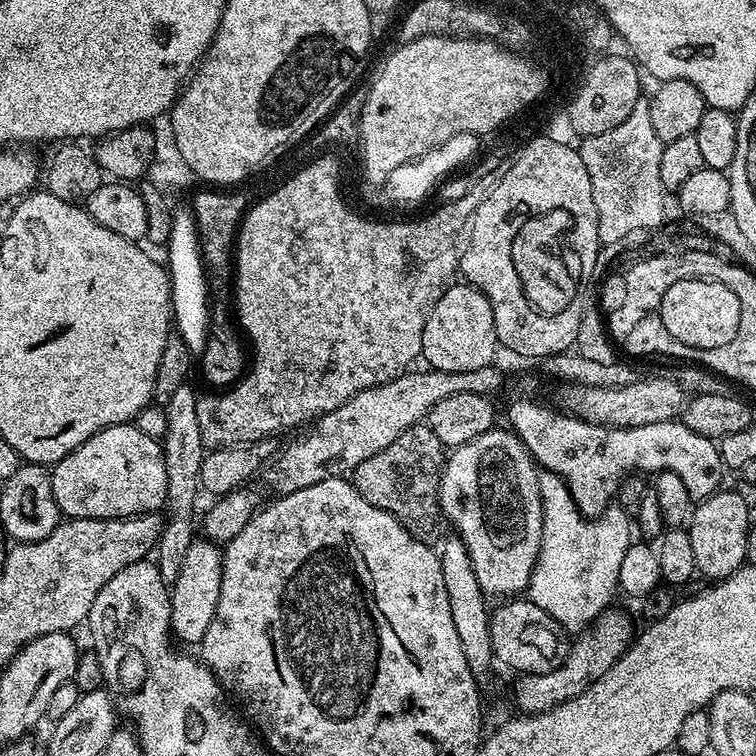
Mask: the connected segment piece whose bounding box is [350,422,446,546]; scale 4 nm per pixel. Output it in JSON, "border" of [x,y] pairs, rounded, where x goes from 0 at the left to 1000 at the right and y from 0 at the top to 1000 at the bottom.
{"border":[[[565,558],[542,562],[516,590],[487,606],[463,624],[466,642],[500,675],[511,675],[548,712],[575,721],[577,702],[585,694],[582,627],[587,622],[590,594]]]}

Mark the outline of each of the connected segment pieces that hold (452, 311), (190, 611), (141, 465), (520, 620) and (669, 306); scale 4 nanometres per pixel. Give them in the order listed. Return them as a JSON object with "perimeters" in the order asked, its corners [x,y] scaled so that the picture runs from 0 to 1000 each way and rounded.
{"perimeters":[[[[606,373],[587,386],[560,431],[557,467],[574,489],[608,493],[649,483],[659,462],[652,410],[647,397],[624,377]]],[[[274,712],[255,713],[231,769],[225,772],[228,791],[228,836],[249,852],[263,853],[286,811],[288,786],[294,780],[294,730]]],[[[179,560],[147,561],[103,590],[87,606],[67,615],[69,647],[81,679],[103,687],[161,687],[190,679],[210,679],[221,659],[221,624],[217,589],[210,581],[190,574]]],[[[683,791],[665,799],[669,800],[653,804],[647,813],[655,874],[693,894],[728,890],[741,882],[751,858],[751,841],[742,827],[696,791]]],[[[943,370],[892,373],[892,378],[876,389],[870,415],[876,421],[876,431],[886,437],[889,446],[923,463],[944,463],[960,458],[960,452],[966,452],[971,442],[979,439],[976,389],[971,389],[966,378],[955,378],[955,373]]]]}

